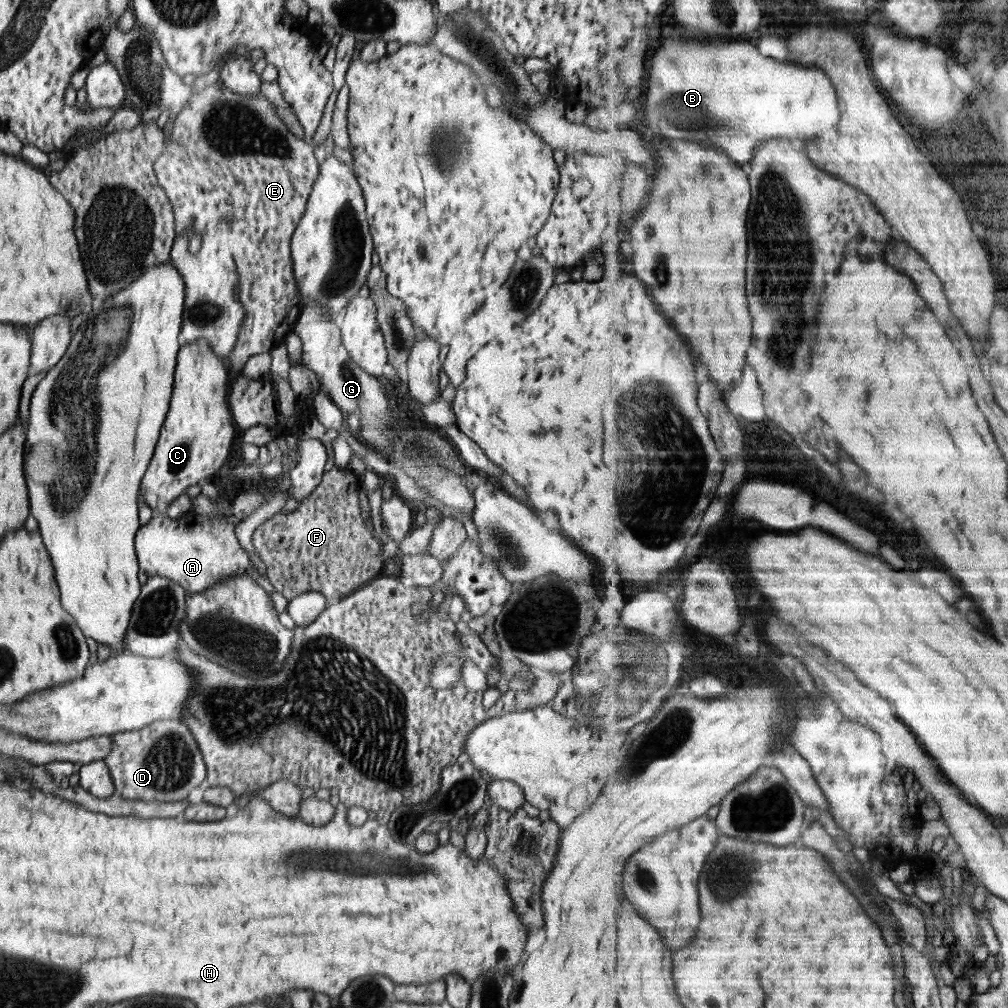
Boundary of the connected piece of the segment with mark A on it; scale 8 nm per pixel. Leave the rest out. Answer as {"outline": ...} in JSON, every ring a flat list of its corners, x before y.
{"outline":[[192,510,178,519,170,519,166,514,155,514,147,524,140,526,135,534,135,551,139,568,145,570,148,577,164,577,173,580,188,593,202,592,228,577,248,573,251,579,271,595,276,589,270,584,268,576,258,573,258,569,250,561,248,553,242,548,234,533,235,526,226,517,198,515]]}

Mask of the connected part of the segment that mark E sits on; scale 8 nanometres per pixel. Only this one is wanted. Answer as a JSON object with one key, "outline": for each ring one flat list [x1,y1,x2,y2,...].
{"outline":[[215,84,192,94,174,121,171,143,165,143,165,149,155,160,156,180,172,206,175,236,202,232,222,220,228,220,232,226,231,249,239,274,238,304,244,306,244,321,236,346,226,359,229,369,232,366,234,370,242,370,251,356,267,353,280,345,299,319,301,294,294,276,290,239,304,215,320,169,312,145,290,132,264,95,256,93,245,97,228,88,219,89]]}

